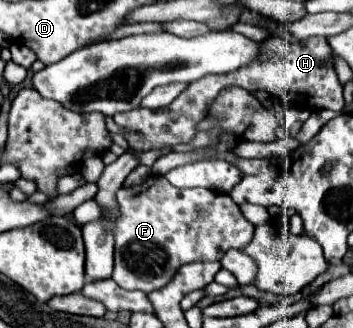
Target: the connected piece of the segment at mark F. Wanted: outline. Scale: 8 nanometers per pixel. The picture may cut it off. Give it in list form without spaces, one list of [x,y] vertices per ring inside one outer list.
[[[150,175],[142,185],[120,189],[116,193],[120,205],[120,219],[114,227],[114,273],[112,279],[122,289],[140,289],[150,293],[162,289],[182,265],[196,261],[220,261],[232,247],[246,247],[254,235],[254,225],[246,221],[240,207],[228,193],[214,193],[212,189],[178,189],[166,181],[164,175]]]

